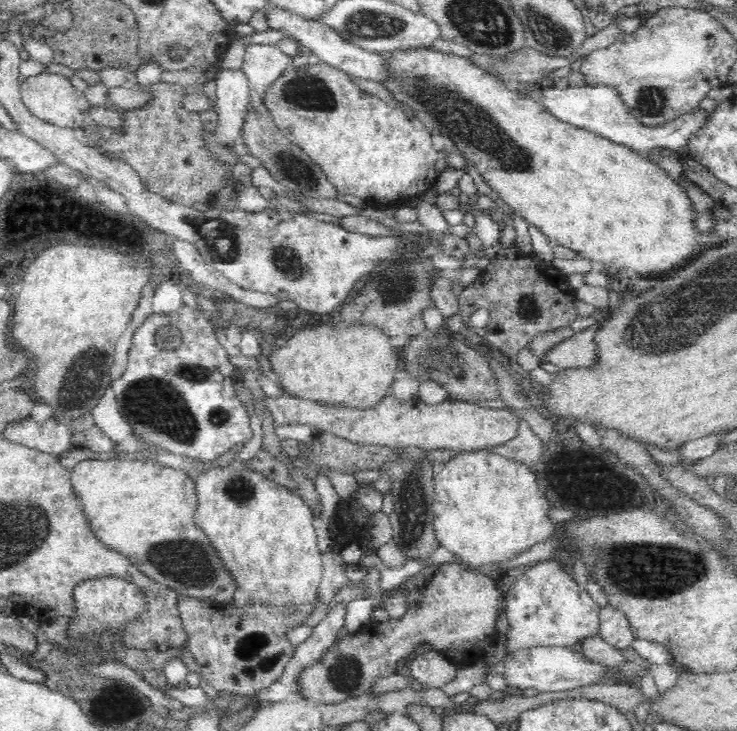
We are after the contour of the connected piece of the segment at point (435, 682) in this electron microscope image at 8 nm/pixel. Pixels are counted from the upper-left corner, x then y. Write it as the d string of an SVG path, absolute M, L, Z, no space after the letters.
M429 651L417 656L409 666L411 678L425 688L444 688L456 680L458 672L445 652Z

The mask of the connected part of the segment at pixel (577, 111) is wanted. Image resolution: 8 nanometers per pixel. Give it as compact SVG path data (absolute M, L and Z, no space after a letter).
M548 84L544 85L540 92L534 96L534 100L562 122L570 123L578 128L588 129L610 139L612 142L631 148L637 153L639 151L648 152L652 148L660 147L663 150L680 151L688 142L688 137L704 124L705 116L711 113L696 110L692 114L684 114L665 125L650 127L640 124L628 112L624 103L616 95L616 91L602 86L588 87L584 85L581 88L567 87L560 89Z

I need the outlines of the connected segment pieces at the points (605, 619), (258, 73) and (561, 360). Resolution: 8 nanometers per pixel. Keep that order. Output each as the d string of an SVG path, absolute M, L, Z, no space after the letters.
M609 604L607 609L601 609L600 626L598 626L598 637L606 644L620 650L632 646L636 640L626 617Z
M258 44L247 48L242 68L250 82L251 108L258 114L269 114L264 104L266 90L294 66L293 60L279 44Z
M600 315L591 329L575 332L570 338L552 346L545 352L545 362L550 362L560 369L594 365L597 357L595 332L605 315Z

